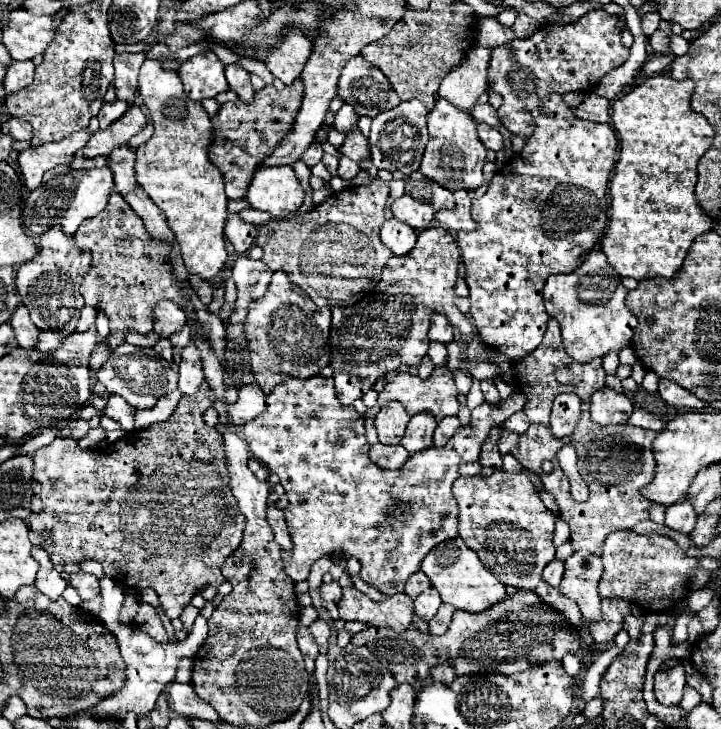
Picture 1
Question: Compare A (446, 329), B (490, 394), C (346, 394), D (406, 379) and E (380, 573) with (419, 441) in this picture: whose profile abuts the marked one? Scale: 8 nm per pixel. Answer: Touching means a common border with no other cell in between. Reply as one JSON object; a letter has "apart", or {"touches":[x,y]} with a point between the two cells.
{"A":"apart","B":"apart","C":"apart","D":{"touches":[426,413]},"E":{"touches":[421,451]}}

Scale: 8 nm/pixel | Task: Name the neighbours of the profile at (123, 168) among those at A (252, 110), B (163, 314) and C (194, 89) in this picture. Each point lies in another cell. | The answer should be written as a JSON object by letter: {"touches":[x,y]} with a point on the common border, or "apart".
{"A":"apart","B":"apart","C":"apart"}

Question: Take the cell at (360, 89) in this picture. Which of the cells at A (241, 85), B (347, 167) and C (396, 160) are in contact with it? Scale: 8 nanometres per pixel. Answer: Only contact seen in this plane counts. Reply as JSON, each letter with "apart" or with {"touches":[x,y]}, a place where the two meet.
{"A":"apart","B":"apart","C":{"touches":[386,110]}}

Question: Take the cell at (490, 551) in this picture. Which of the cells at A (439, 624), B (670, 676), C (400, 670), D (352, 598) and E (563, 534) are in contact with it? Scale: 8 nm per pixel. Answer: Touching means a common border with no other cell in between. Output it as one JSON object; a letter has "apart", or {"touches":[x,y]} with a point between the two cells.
{"A":"apart","B":"apart","C":{"touches":[526,590]},"D":"apart","E":{"touches":[553,533]}}

